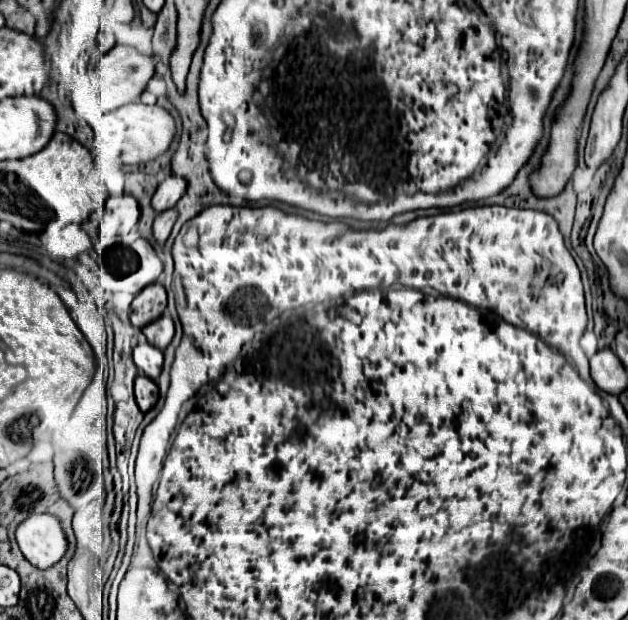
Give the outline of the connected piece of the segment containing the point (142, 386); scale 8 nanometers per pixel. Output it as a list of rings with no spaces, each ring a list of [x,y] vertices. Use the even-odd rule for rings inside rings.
[[[138,375],[138,377],[136,377],[134,391],[136,391],[138,407],[140,407],[144,413],[158,401],[158,385],[156,385],[152,379],[148,379],[146,375]]]

